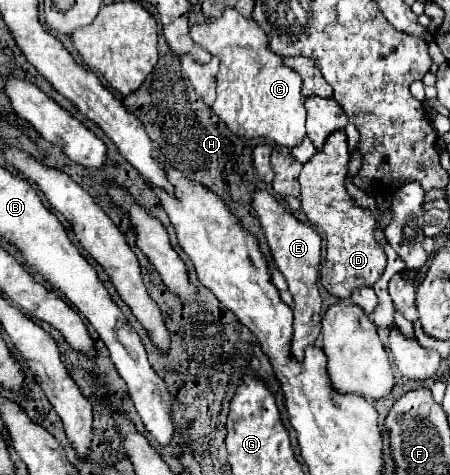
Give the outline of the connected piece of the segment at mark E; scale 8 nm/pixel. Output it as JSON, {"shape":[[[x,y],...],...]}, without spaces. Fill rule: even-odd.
{"shape":[[[256,191],[252,195],[252,207],[258,213],[258,219],[262,223],[266,241],[272,249],[276,267],[282,271],[282,275],[288,281],[290,293],[294,297],[294,339],[292,339],[292,353],[296,359],[304,357],[304,349],[312,345],[320,333],[320,293],[318,293],[318,267],[320,267],[320,249],[322,239],[314,227],[306,227],[300,223],[272,193],[268,191]]]}

